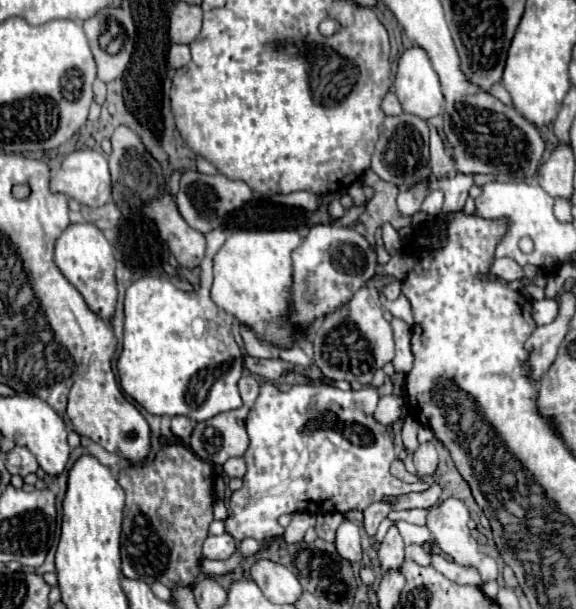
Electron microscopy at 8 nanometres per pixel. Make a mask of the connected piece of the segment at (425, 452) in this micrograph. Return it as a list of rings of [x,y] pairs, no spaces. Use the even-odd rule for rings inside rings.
[[[424,443],[418,447],[418,451],[414,453],[414,465],[416,465],[416,475],[420,479],[424,477],[432,477],[438,469],[438,453],[434,449],[432,443]]]

